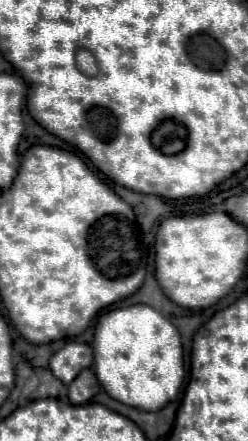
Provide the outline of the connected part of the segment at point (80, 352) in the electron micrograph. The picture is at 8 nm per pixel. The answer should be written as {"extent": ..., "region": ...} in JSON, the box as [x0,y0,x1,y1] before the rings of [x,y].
{"extent":[49,342,93,384],"region":[[[67,342],[57,354],[51,356],[49,368],[63,382],[69,384],[83,370],[93,366],[93,350],[83,342]]]}

